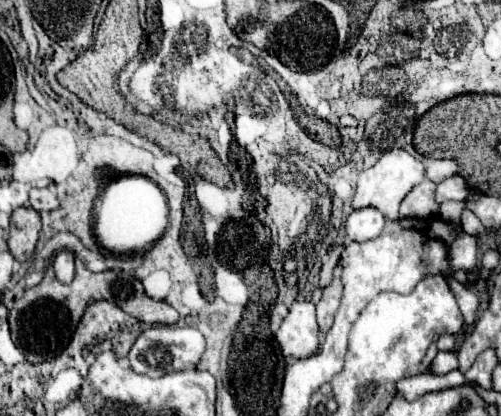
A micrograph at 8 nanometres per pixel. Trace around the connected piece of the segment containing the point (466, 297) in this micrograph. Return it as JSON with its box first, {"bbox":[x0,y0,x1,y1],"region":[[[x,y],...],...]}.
{"bbox":[448,278,480,326],"region":[[[448,278],[448,284],[450,284],[450,290],[454,292],[456,300],[458,300],[458,306],[462,310],[462,316],[464,316],[464,324],[466,326],[474,326],[476,324],[476,318],[478,318],[478,308],[480,308],[480,300],[474,292],[466,290],[460,282],[456,282],[454,278]]]}

